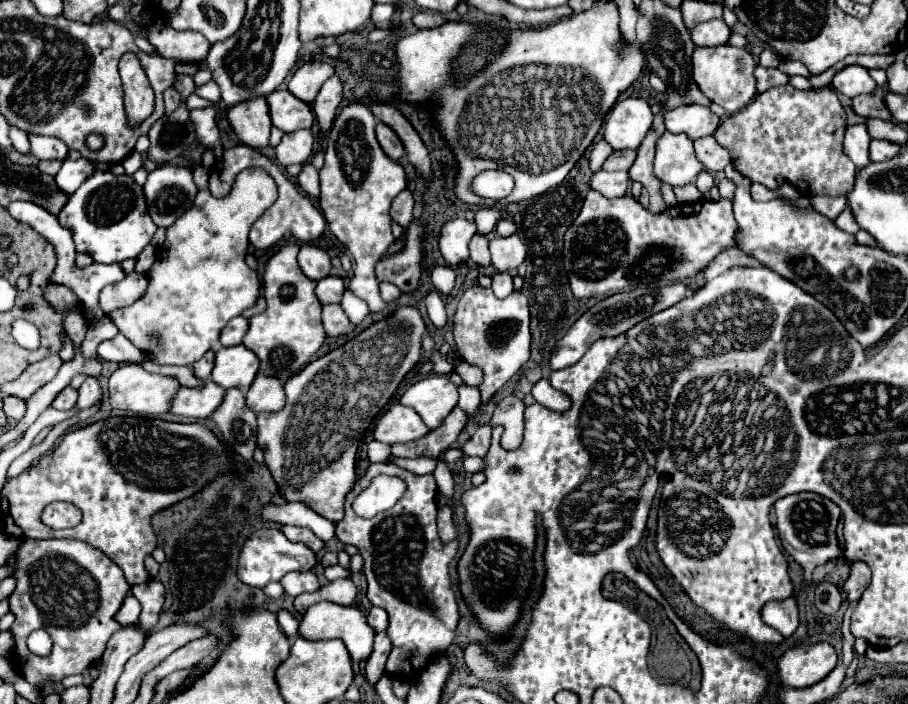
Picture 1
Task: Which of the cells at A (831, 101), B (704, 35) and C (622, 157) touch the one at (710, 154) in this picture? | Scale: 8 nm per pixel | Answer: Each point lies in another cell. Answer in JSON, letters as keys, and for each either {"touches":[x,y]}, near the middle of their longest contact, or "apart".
{"A":{"touches":[724,147]},"B":"apart","C":"apart"}

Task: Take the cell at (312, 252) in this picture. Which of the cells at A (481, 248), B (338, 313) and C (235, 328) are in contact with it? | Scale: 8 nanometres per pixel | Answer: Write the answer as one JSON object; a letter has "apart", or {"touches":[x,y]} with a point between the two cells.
{"A":"apart","B":"apart","C":"apart"}

